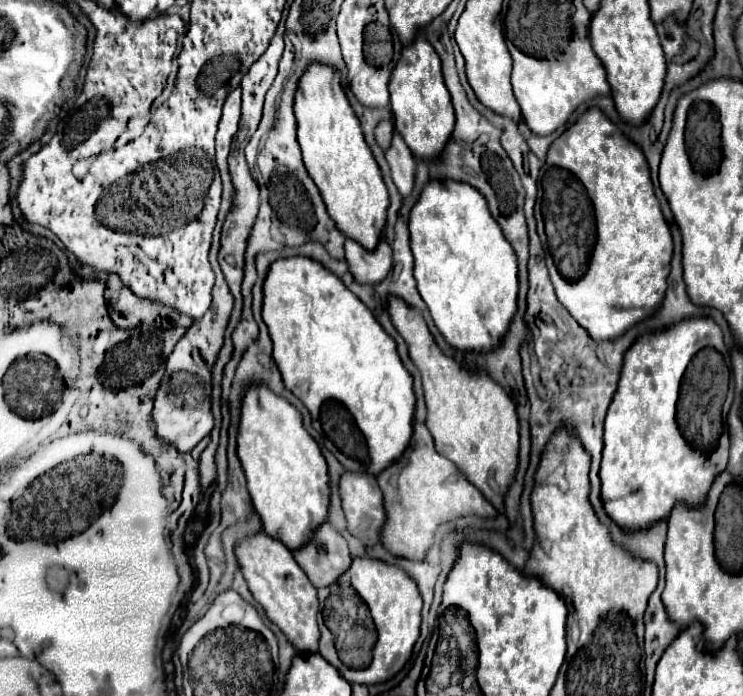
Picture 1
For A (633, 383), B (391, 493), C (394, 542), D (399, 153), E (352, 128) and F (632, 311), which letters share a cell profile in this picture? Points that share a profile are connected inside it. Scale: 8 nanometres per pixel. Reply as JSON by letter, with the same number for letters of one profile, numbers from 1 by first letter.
{"A":1,"B":2,"C":2,"D":3,"E":4,"F":5}

